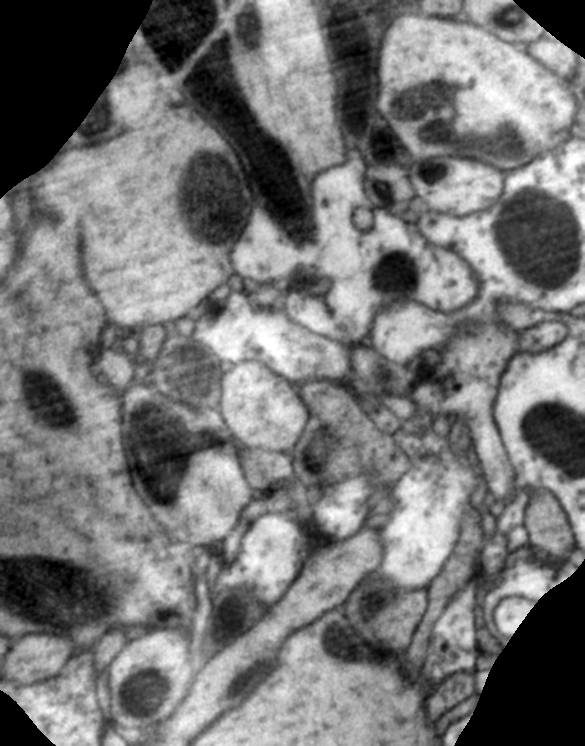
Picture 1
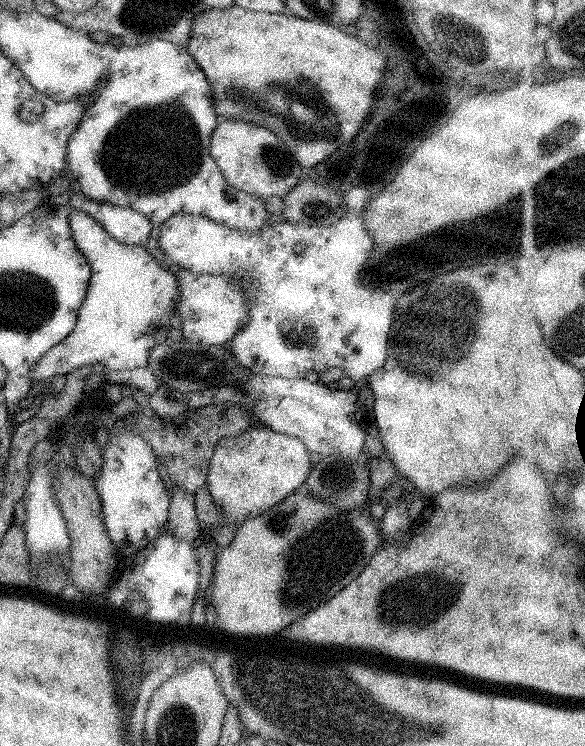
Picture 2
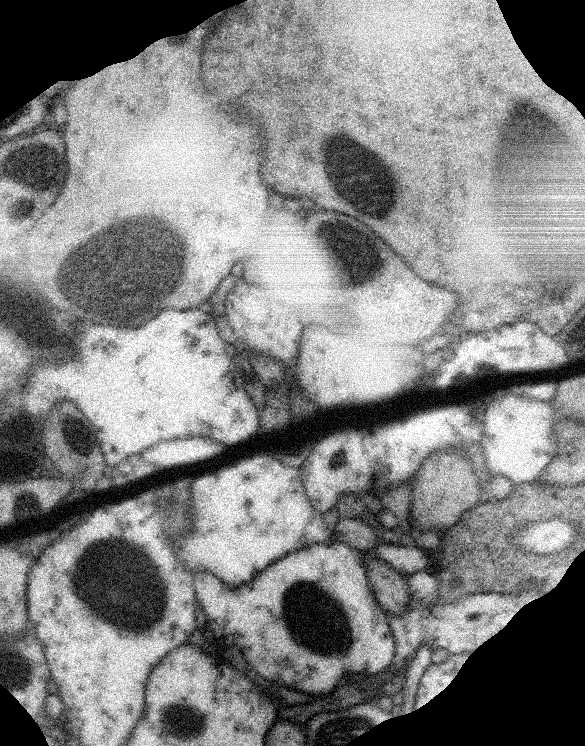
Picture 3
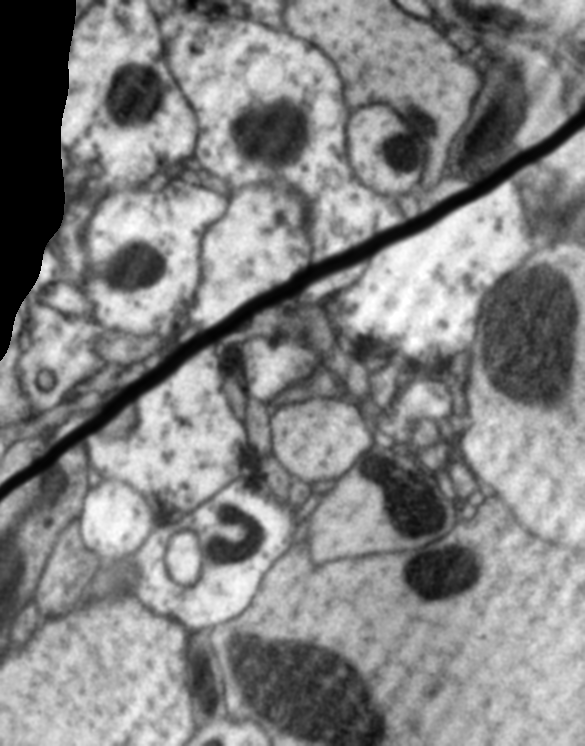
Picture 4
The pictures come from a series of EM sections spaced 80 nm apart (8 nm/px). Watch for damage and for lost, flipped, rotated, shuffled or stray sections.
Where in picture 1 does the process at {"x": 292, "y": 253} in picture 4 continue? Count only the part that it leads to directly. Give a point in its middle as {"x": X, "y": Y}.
{"x": 465, "y": 383}

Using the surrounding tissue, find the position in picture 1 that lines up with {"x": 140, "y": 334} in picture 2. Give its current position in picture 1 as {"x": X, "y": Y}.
{"x": 435, "y": 376}

